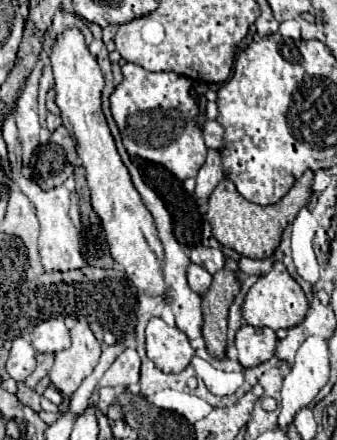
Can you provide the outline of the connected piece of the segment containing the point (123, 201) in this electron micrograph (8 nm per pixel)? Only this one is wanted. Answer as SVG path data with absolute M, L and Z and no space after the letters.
M65 28L55 40L51 54L51 70L55 78L55 102L61 110L63 124L75 138L77 154L87 170L87 184L91 190L91 206L97 212L107 236L109 252L115 262L121 264L127 278L141 290L153 296L165 296L165 280L161 272L163 246L157 238L157 230L151 214L147 212L139 192L135 190L127 168L123 166L105 116L101 112L101 90L105 78L95 56L89 52L79 28Z

